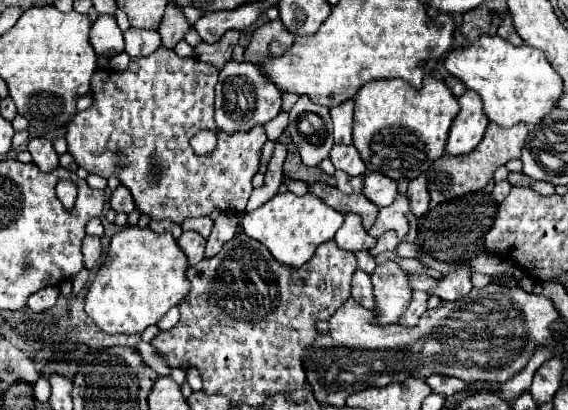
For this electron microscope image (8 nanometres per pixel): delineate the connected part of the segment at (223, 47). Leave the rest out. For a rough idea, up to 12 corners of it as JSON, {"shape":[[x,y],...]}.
{"shape":[[227,31],[217,43],[201,43],[195,57],[221,69],[239,33]]}

